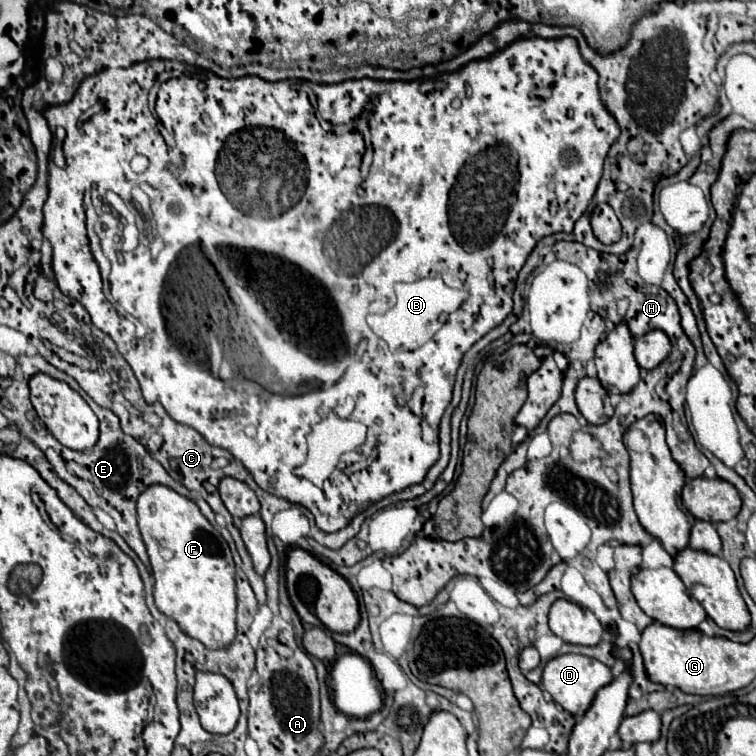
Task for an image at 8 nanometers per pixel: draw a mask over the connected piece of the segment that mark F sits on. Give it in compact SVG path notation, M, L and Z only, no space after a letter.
M150 485L138 497L138 527L148 549L154 583L154 599L156 607L170 619L178 623L178 627L198 639L208 649L228 649L236 637L236 571L232 553L224 537L208 523L198 505L176 491L164 485Z

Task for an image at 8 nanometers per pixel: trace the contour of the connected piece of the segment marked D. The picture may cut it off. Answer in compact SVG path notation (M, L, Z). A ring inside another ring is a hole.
M566 653L566 655L558 655L546 663L544 675L542 675L542 687L552 695L554 703L558 703L564 711L582 717L588 711L588 707L592 705L598 689L612 683L612 679L614 677L604 663L590 659L590 657L584 657L584 655Z

